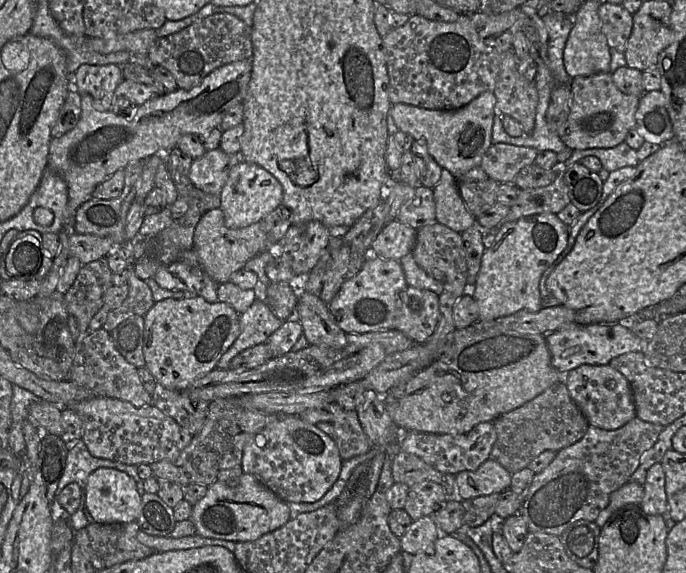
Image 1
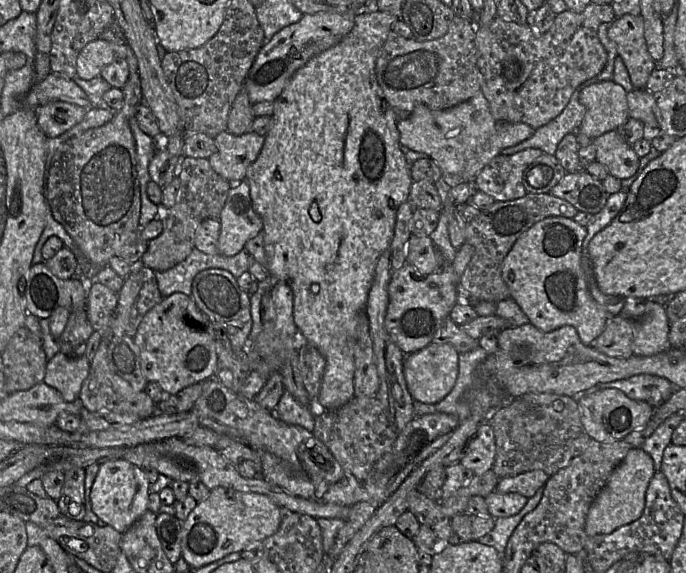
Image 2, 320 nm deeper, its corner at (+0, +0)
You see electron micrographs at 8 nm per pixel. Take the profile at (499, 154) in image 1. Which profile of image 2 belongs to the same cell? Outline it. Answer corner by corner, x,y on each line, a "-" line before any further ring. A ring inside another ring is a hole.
528,148
511,155
499,154
477,175
476,186
496,202
515,200
526,195
523,174
526,168
544,152

